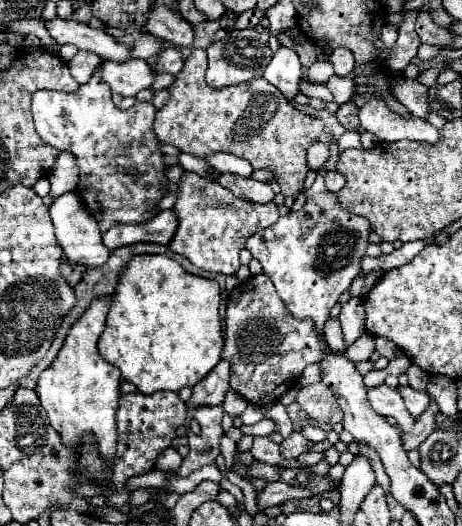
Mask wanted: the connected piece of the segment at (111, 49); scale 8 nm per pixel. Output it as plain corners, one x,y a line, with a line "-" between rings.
60,17
44,21
44,27
52,35
52,39
56,39
60,45
70,43
82,51
98,53
102,59
112,59
112,61
130,59
130,47
118,43
104,29
92,29
90,25
78,23
74,19
64,21

